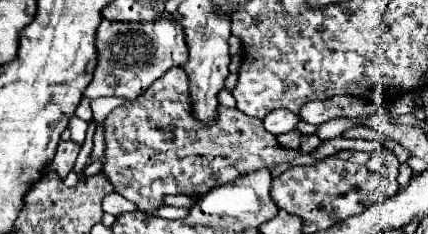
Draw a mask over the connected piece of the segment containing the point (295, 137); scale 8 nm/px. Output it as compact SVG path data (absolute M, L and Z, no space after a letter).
M293 130L291 134L287 132L287 134L279 136L277 140L279 140L279 144L283 144L283 146L287 146L287 148L299 148L299 146L301 146L301 138L303 138L303 134L301 134L299 130Z

